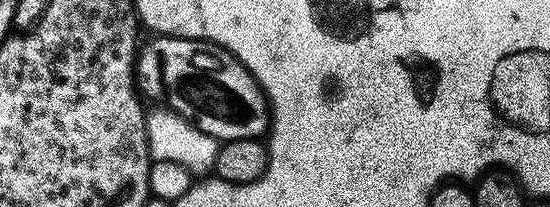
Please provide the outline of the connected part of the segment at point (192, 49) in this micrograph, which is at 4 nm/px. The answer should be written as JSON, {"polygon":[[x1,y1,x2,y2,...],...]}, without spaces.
{"polygon":[[158,37,153,41,154,51,162,62,162,87,170,102,167,103,169,110,198,127,208,137,222,143,267,138,271,124,270,104,266,102,266,95,260,84,235,55,230,55,223,47,215,47,212,43,197,43,195,39]]}

